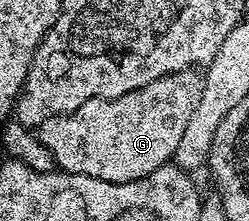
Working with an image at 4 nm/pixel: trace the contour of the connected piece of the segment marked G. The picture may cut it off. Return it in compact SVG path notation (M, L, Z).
M191 67L164 75L148 83L148 87L128 91L128 95L112 99L88 99L88 103L76 107L76 111L48 119L43 125L37 126L36 132L44 147L52 151L55 166L62 173L83 173L108 183L128 183L144 179L173 158L180 147L184 127L188 127L188 119L192 119L192 111L196 111L196 103L200 103L200 95L204 95L204 76L197 68Z

